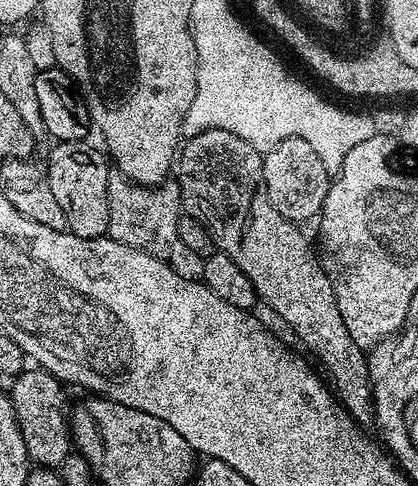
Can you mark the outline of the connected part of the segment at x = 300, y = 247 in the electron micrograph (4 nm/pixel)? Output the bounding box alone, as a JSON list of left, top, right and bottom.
[175,129,373,425]

